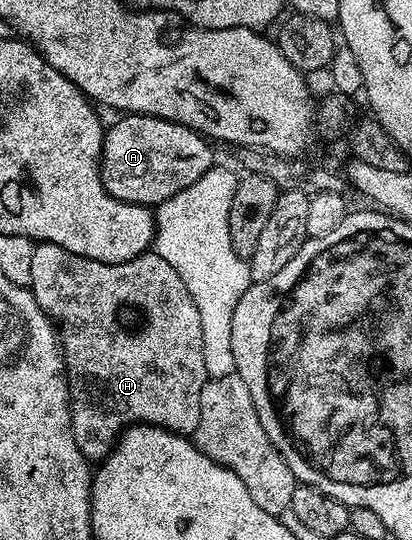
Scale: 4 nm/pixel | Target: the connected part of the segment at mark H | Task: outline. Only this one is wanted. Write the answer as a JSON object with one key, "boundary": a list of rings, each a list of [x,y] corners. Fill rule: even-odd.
{"boundary":[[[37,243],[35,253],[31,256],[31,290],[35,301],[44,309],[46,315],[53,320],[61,340],[61,355],[65,358],[65,378],[69,381],[69,412],[73,422],[75,441],[79,449],[90,461],[100,461],[113,449],[113,444],[121,437],[121,432],[134,423],[149,423],[153,427],[162,427],[168,431],[175,431],[178,435],[192,436],[199,425],[199,393],[203,393],[203,385],[209,378],[205,362],[203,361],[203,325],[199,321],[199,309],[187,293],[187,285],[183,285],[183,277],[163,261],[155,253],[136,255],[131,261],[122,263],[104,263],[87,257],[79,257],[67,249],[54,243]],[[132,309],[142,319],[138,331],[129,331],[128,326],[121,322],[121,312]]]}

